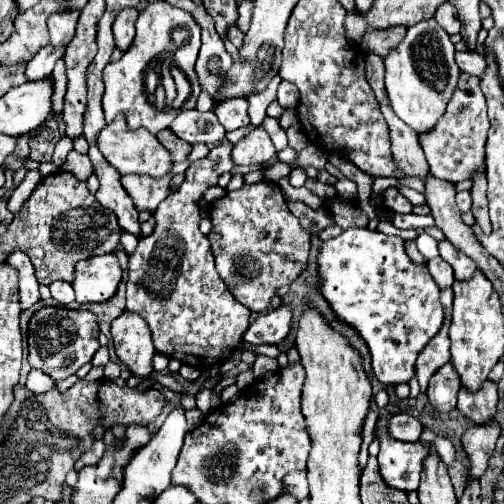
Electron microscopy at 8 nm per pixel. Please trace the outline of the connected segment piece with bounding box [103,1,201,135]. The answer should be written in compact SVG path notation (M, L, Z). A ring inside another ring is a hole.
M157 1L151 3L145 11L139 13L137 19L137 35L131 43L131 47L123 53L123 57L117 63L109 63L103 71L103 81L105 81L105 93L103 93L103 111L107 123L115 119L117 113L125 113L129 127L145 127L149 133L157 135L161 129L167 129L178 114L177 110L159 111L155 103L151 101L147 89L145 89L145 73L147 65L159 57L159 55L169 55L177 67L185 75L189 75L189 81L193 87L197 87L197 73L195 73L195 59L201 47L201 29L193 21L193 17L167 1Z

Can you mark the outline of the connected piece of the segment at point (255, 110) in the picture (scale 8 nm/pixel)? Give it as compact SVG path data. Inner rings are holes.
M275 75L269 83L269 87L261 93L261 95L253 95L253 99L247 99L249 101L249 115L251 115L251 123L255 123L255 127L259 127L263 123L263 119L267 117L267 107L269 103L275 99L275 93L277 93L277 87L279 87L281 79L279 75Z

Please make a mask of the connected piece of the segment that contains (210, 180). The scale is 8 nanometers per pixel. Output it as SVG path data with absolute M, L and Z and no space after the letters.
M221 143L219 147L211 149L207 157L191 163L179 191L171 193L157 207L157 211L153 215L155 221L157 221L155 231L149 237L139 239L137 249L129 255L127 311L135 311L147 321L157 353L173 357L181 363L189 363L189 365L193 365L201 371L205 371L209 367L215 367L215 365L227 361L233 355L235 347L241 343L243 333L249 327L249 317L251 317L251 311L245 309L241 303L237 303L233 299L233 295L227 291L225 283L221 281L221 277L215 269L215 261L213 261L209 241L199 231L201 217L199 217L197 201L203 197L205 189L209 189L217 183L221 173L233 169L231 149L233 149L233 143Z

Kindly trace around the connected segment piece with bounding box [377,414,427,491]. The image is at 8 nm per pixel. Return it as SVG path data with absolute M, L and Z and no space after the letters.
M389 414L381 416L377 421L378 439L381 441L379 473L389 487L395 487L399 491L415 491L419 487L419 475L423 471L427 445L389 439L389 417Z

